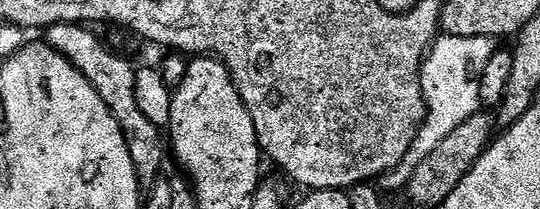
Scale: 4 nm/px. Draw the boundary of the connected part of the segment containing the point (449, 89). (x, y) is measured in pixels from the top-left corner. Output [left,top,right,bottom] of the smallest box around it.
[381,34,496,193]

